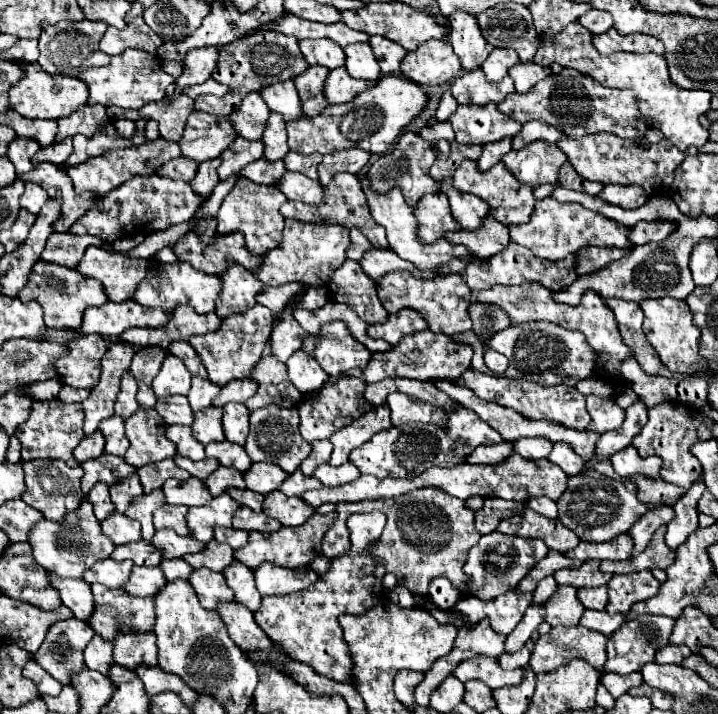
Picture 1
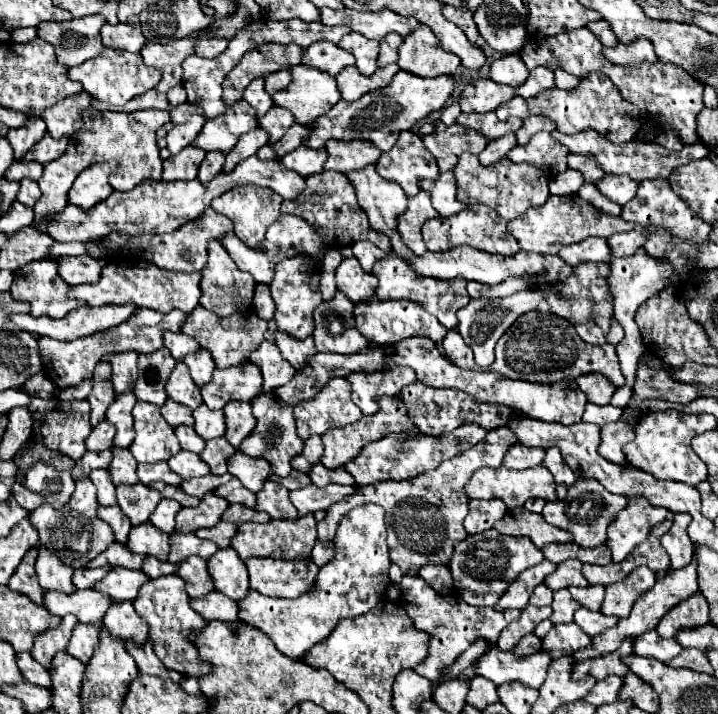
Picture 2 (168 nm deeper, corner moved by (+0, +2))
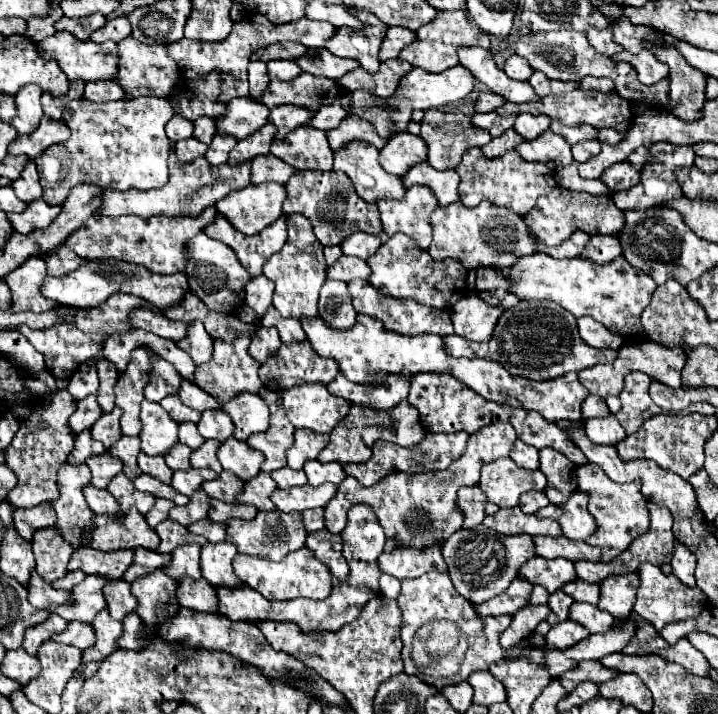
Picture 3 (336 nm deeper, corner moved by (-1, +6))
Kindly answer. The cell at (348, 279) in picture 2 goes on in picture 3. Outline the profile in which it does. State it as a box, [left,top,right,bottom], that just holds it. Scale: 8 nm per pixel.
[327,255,369,283]

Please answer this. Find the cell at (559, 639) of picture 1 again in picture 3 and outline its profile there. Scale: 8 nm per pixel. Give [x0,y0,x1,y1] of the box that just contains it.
[545,619,589,649]

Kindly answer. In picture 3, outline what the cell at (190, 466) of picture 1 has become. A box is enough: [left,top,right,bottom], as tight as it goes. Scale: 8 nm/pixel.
[167,443,191,471]

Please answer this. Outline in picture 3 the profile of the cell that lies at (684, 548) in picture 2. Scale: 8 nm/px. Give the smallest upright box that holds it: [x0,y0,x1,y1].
[671,541,695,587]

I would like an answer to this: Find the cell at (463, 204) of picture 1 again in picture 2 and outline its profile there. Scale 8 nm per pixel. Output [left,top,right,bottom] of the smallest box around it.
[418,171,467,217]

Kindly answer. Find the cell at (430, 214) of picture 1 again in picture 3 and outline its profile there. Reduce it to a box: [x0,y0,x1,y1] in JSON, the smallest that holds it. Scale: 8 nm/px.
[377,185,437,251]

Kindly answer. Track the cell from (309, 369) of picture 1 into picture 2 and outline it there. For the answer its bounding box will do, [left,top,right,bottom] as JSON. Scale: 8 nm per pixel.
[276,331,316,371]

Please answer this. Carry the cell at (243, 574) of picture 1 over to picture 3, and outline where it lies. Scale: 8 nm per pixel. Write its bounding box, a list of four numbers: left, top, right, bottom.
[201,543,241,587]

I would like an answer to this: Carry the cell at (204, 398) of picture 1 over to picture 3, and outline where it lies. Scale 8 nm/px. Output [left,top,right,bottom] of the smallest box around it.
[177,321,213,365]

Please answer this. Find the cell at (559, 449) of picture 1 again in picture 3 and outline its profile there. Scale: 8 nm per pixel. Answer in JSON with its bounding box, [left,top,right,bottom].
[541,449,577,503]

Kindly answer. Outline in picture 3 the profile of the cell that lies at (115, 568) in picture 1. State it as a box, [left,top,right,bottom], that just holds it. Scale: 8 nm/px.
[51,571,87,591]

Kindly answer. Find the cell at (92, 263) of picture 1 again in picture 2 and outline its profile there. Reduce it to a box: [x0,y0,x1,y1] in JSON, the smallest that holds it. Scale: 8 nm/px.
[58,255,106,285]

